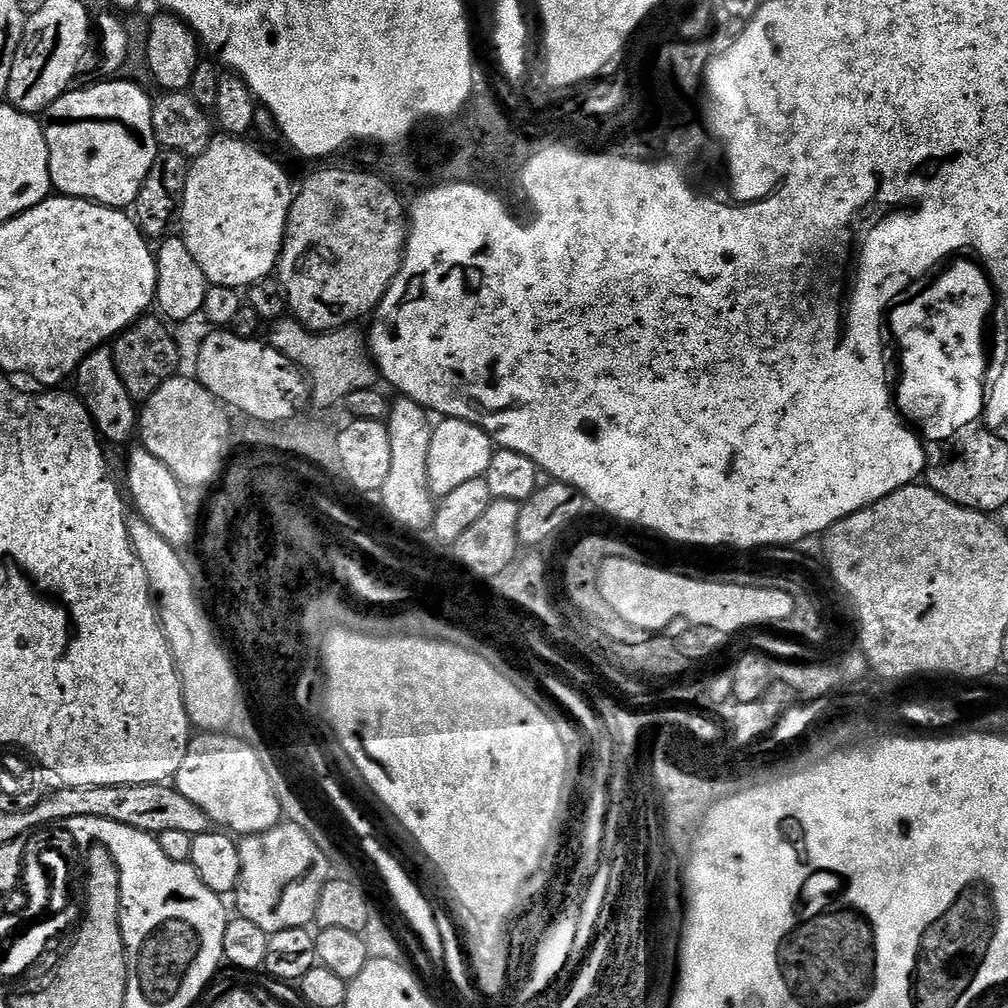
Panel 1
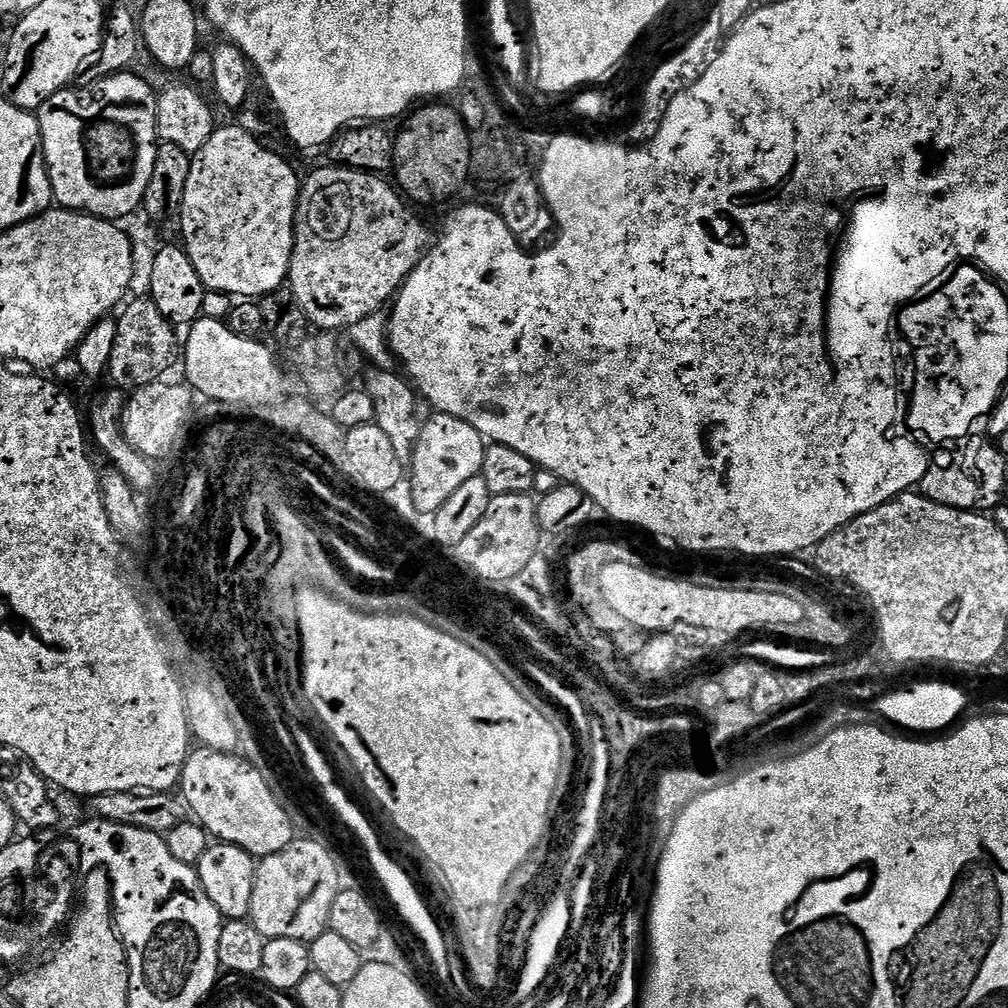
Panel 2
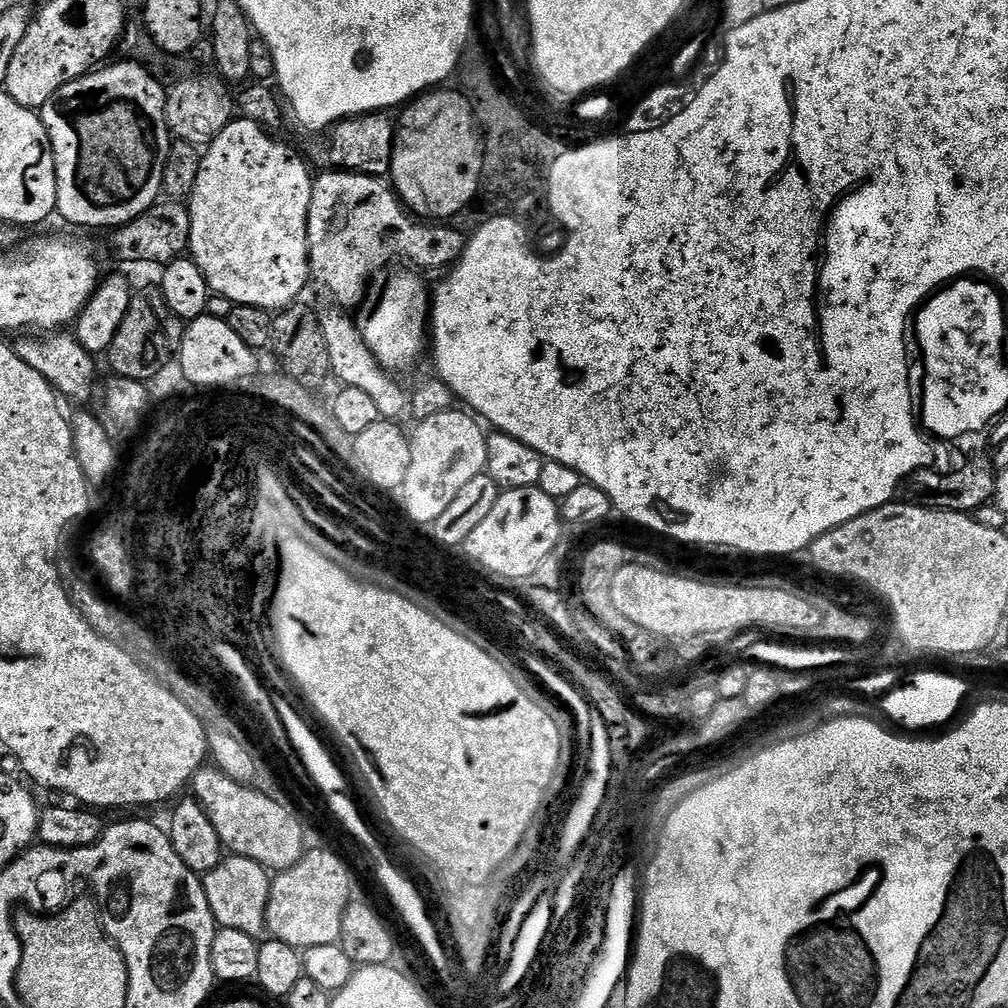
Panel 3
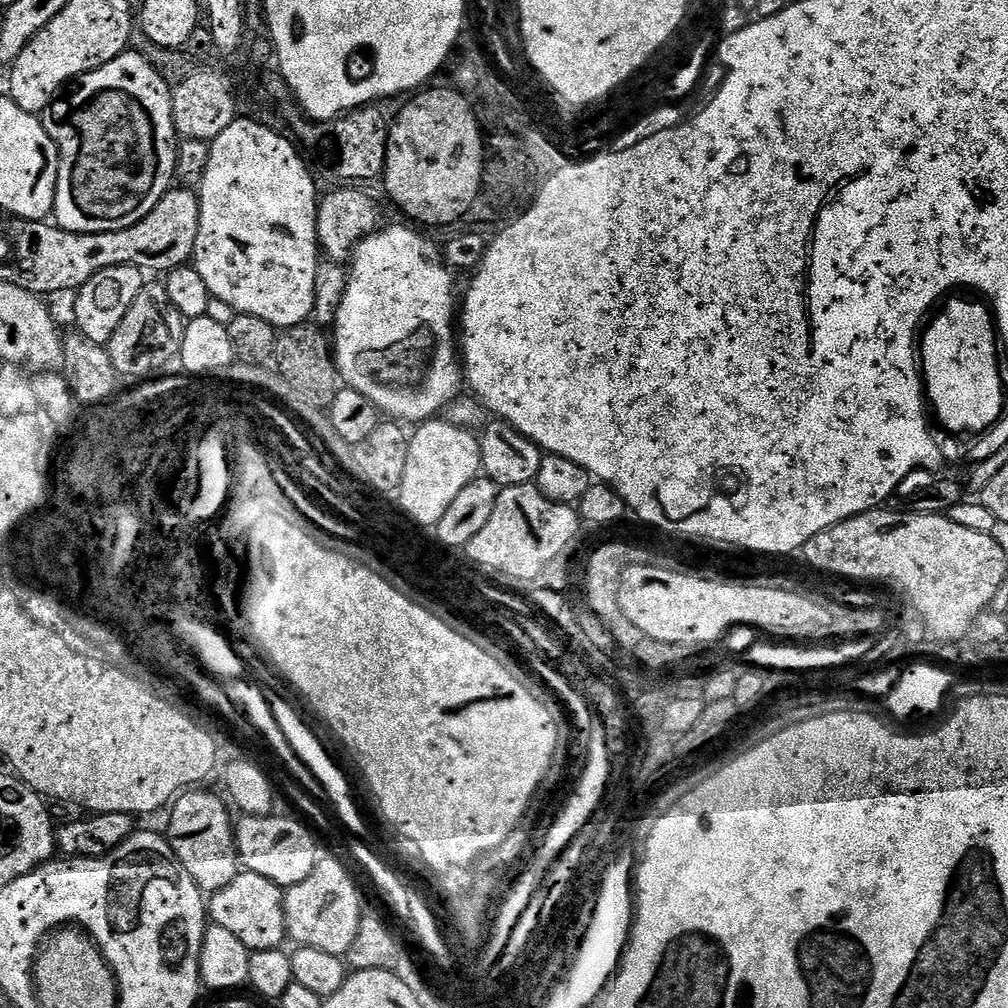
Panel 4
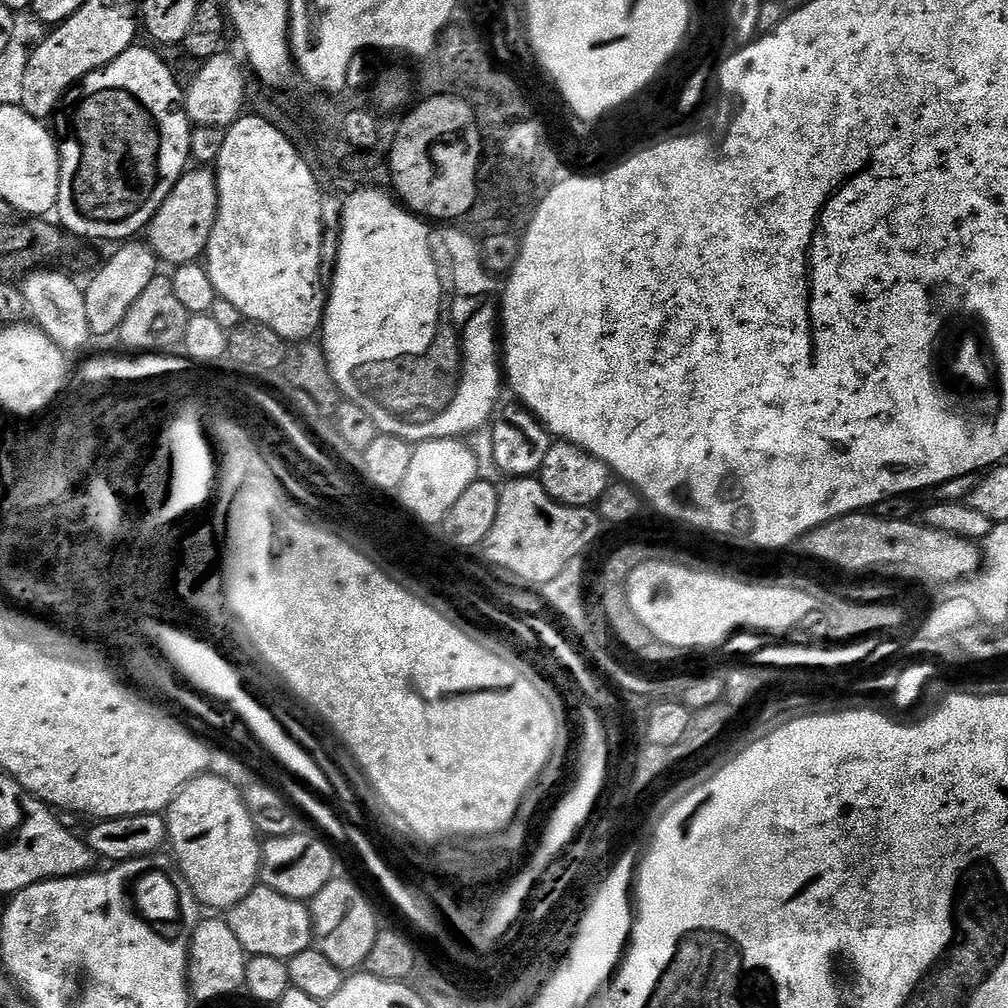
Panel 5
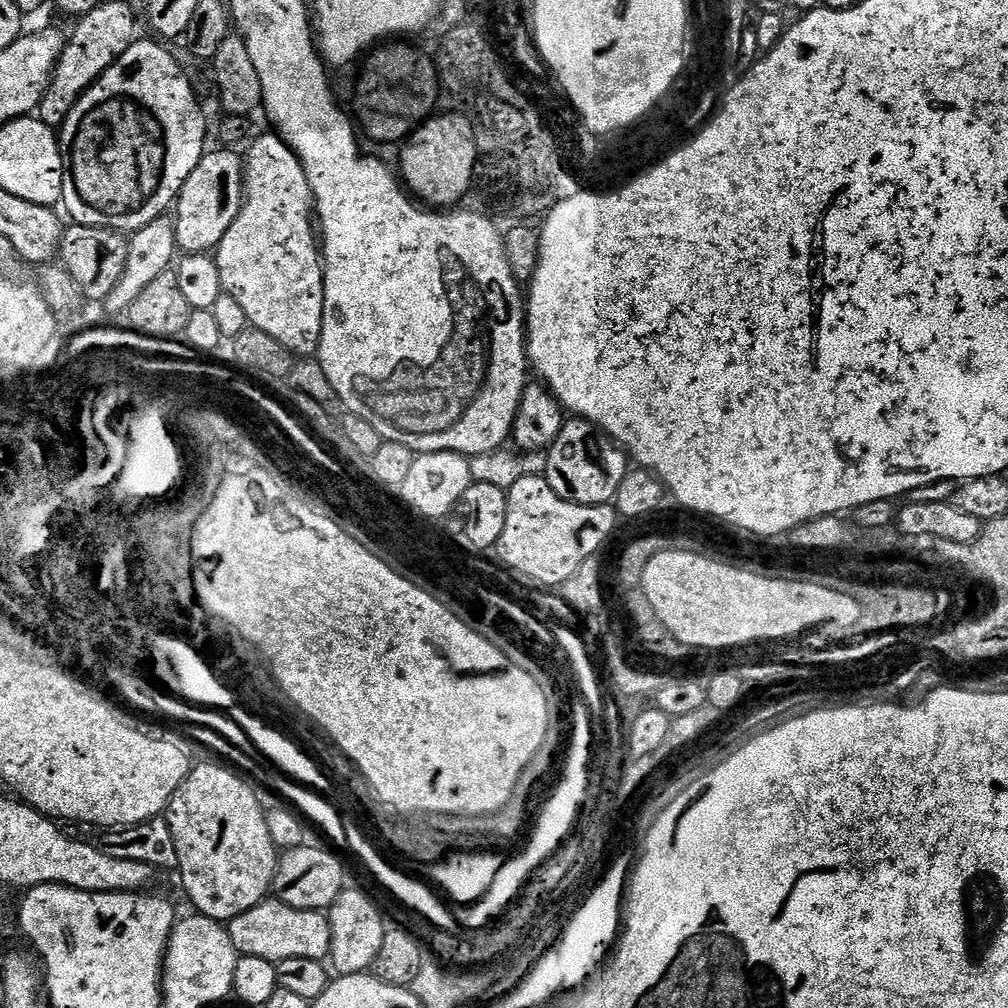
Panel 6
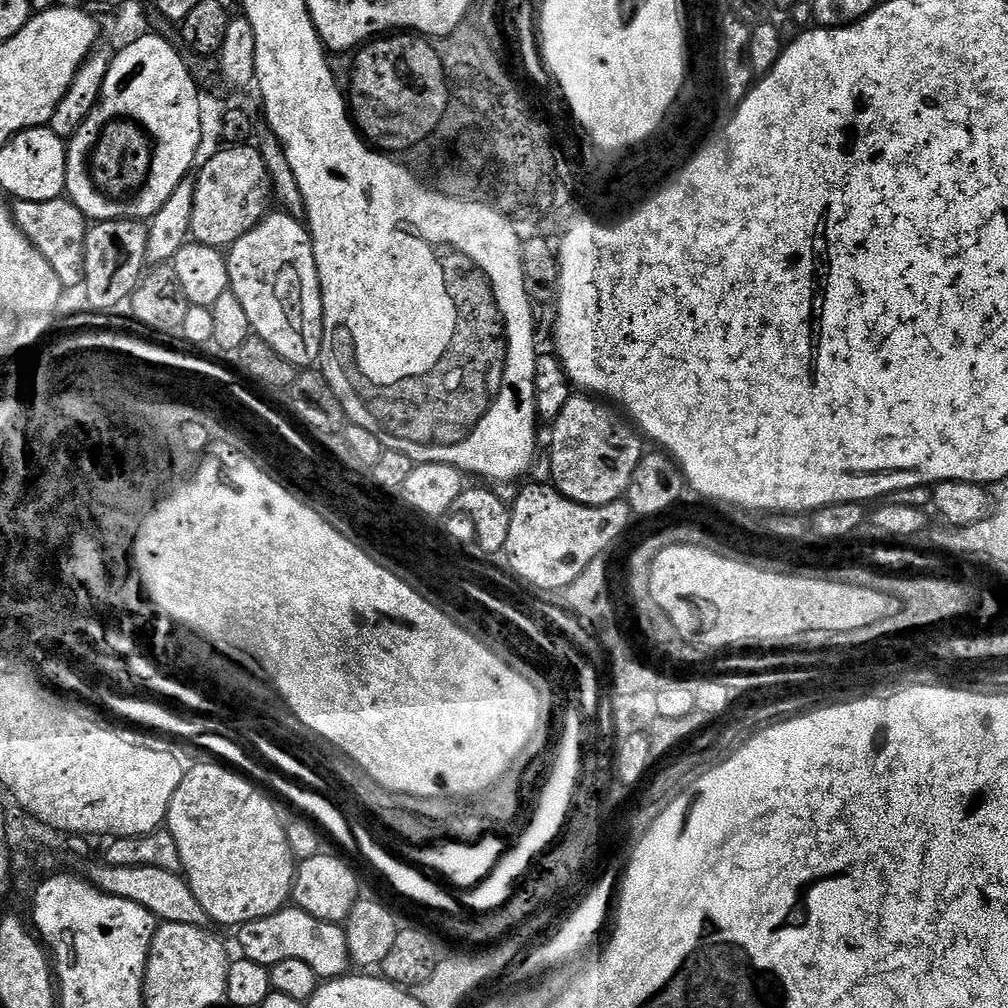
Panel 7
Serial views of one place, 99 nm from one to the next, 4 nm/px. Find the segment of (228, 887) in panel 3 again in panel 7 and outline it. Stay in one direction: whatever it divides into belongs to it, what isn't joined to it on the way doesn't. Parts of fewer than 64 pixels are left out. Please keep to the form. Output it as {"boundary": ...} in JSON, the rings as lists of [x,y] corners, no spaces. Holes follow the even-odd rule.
{"boundary":[[[285,906],[266,918],[241,924],[235,932],[239,955],[250,962],[258,962],[266,969],[273,968],[278,962],[286,962],[286,958],[299,958],[314,970],[321,981],[327,982],[345,975],[350,968],[343,927],[314,918],[295,906]]]}

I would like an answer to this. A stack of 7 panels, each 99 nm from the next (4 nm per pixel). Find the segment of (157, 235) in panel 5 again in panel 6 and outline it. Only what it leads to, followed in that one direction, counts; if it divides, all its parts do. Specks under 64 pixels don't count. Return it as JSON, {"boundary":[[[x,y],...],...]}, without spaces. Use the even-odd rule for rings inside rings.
{"boundary":[[[236,150],[205,151],[174,205],[176,246],[184,254],[208,254],[222,242],[244,205],[244,160]]]}

